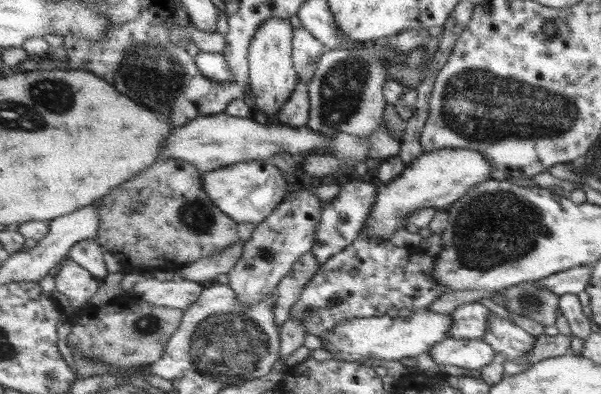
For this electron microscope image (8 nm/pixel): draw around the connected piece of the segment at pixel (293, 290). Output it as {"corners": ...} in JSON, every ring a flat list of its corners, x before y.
{"corners":[[311,251,305,253,305,257,301,257,301,261,297,261,297,265,293,265,293,271,281,281,281,285,277,287,277,325,283,327,289,321,289,313,293,309,293,305,301,299,303,289,313,281,313,277,321,271,321,261,319,257]]}

